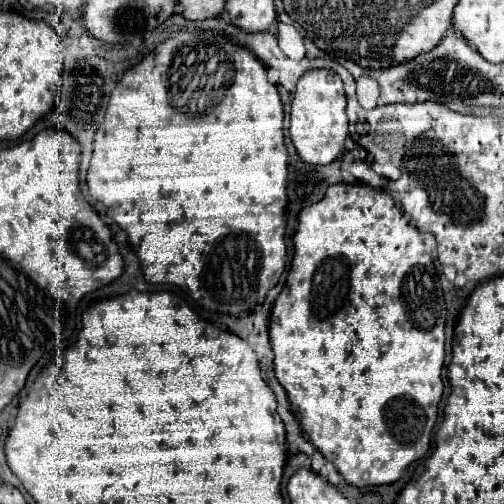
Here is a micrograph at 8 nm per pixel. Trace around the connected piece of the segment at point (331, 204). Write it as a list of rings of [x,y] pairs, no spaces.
[[[336,183],[330,185],[324,197],[308,207],[304,207],[298,215],[298,227],[292,237],[294,241],[294,257],[284,283],[282,293],[278,295],[272,313],[270,313],[270,345],[274,351],[274,371],[276,379],[288,393],[290,409],[302,431],[308,435],[310,443],[334,463],[340,475],[356,487],[366,485],[388,485],[402,477],[406,467],[424,457],[430,447],[430,433],[434,429],[438,417],[438,403],[444,393],[442,383],[442,365],[444,365],[444,323],[446,323],[446,307],[444,295],[438,283],[436,267],[434,267],[434,251],[436,239],[430,233],[418,231],[410,227],[408,219],[396,207],[392,197],[384,189],[374,189],[366,183]]]

